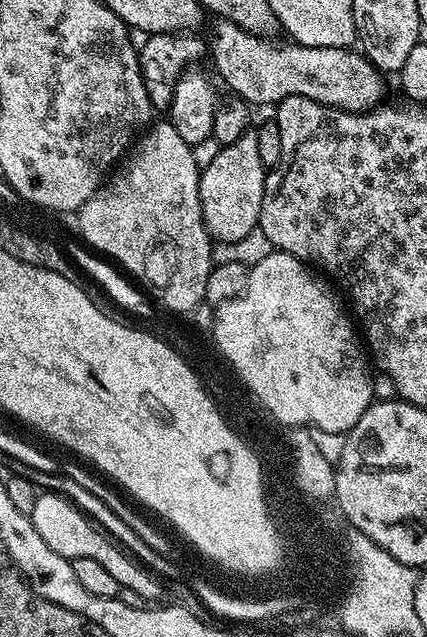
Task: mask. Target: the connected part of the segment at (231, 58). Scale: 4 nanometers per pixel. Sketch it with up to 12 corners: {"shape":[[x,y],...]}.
{"shape":[[213,23],[208,54],[251,107],[304,96],[363,114],[383,75],[357,49]]}

